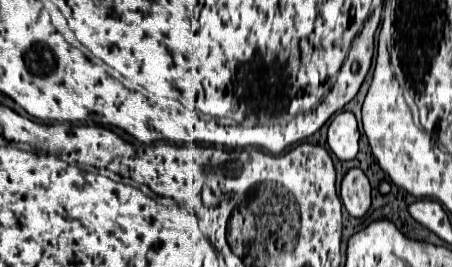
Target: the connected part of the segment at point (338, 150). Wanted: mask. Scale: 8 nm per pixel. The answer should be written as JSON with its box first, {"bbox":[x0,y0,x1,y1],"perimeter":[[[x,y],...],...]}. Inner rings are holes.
{"bbox":[328,112,358,160],"perimeter":[[[338,112],[328,126],[328,146],[340,160],[352,160],[358,154],[358,124],[352,112]]]}

